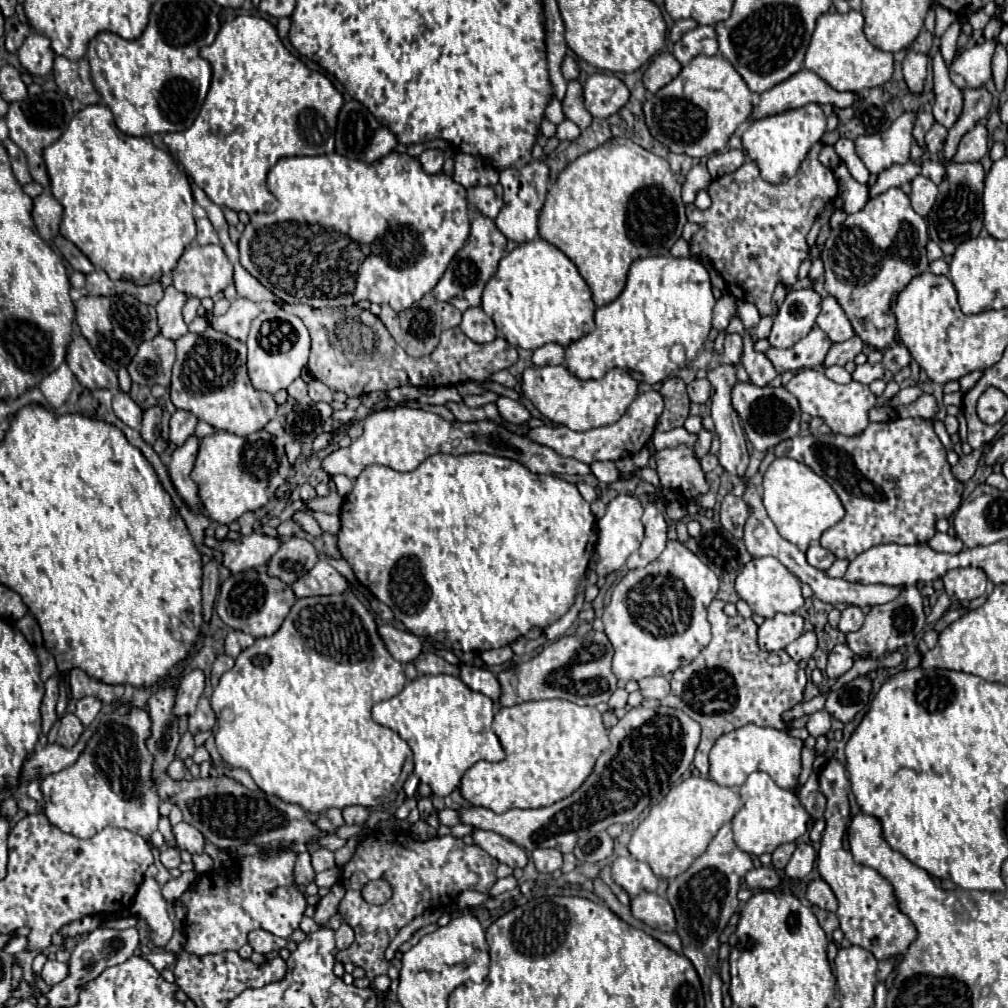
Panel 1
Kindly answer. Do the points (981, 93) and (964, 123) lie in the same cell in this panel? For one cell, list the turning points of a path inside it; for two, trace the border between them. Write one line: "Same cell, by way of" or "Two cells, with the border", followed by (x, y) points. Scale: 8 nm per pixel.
Same cell, by way of (967, 107)

